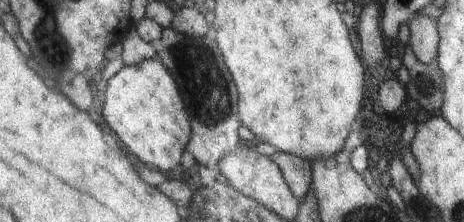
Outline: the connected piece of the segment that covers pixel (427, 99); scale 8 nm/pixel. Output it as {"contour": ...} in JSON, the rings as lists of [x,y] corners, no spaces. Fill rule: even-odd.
{"contour":[[[406,44],[401,62],[410,73],[410,81],[405,86],[409,98],[418,102],[419,109],[429,114],[439,113],[442,106],[442,74],[439,66],[421,63],[413,53],[411,46]]]}

